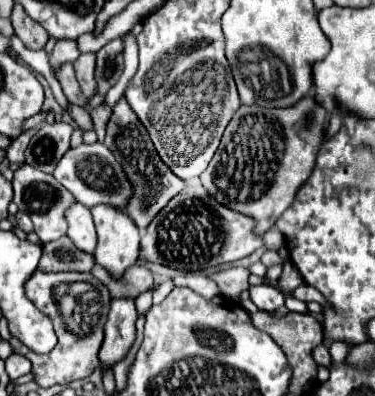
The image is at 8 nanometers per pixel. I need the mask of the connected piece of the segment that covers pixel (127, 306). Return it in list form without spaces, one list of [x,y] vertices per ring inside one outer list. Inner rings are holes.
[[[113,298],[109,320],[105,324],[105,340],[99,350],[101,370],[111,370],[119,360],[123,360],[135,342],[135,300]]]

